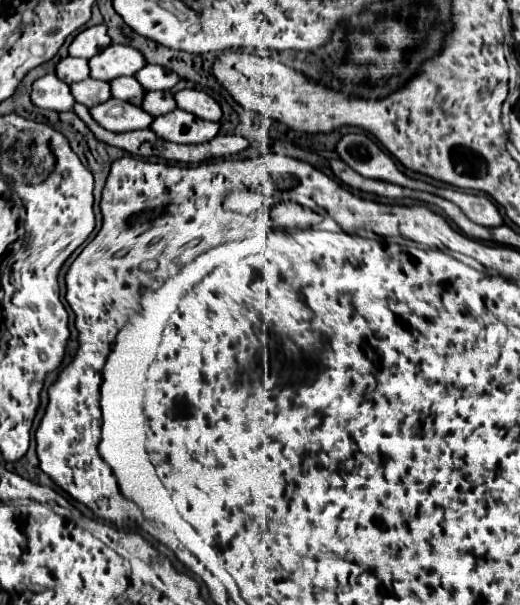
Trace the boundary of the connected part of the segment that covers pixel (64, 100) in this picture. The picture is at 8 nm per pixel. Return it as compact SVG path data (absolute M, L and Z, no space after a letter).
M48 73L34 81L32 103L36 107L52 109L52 111L72 111L72 105L76 101L70 93L70 85L60 81L54 73Z

